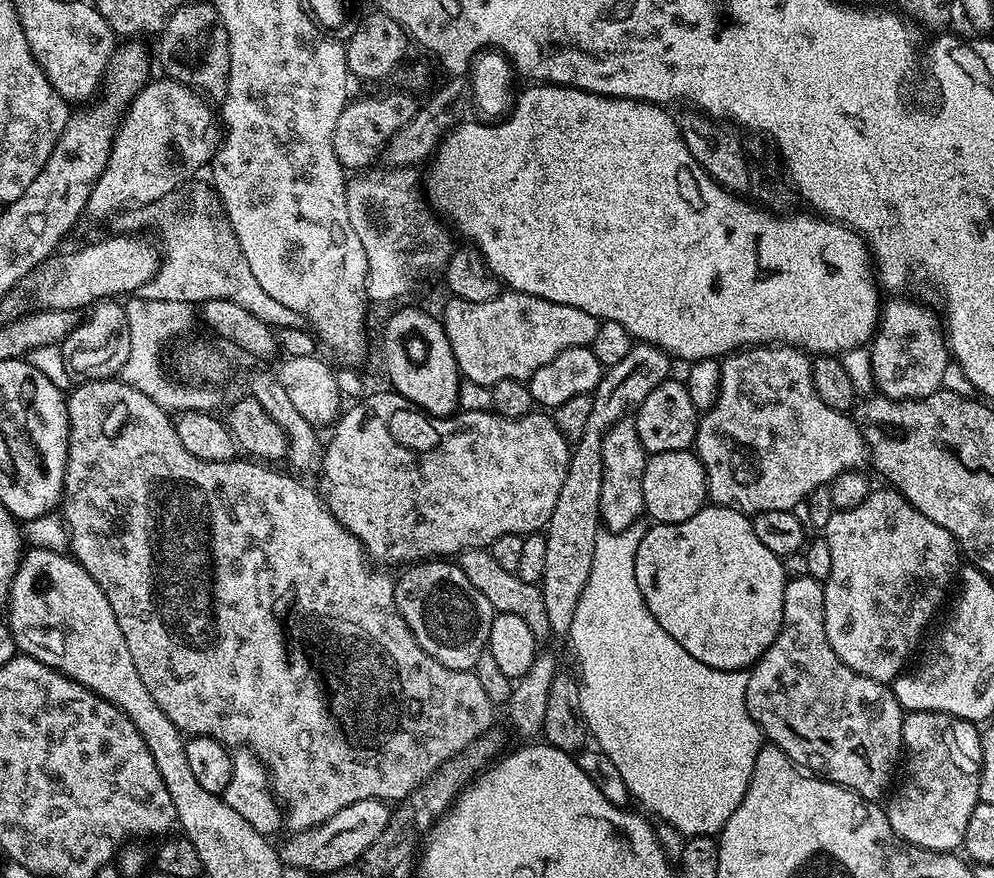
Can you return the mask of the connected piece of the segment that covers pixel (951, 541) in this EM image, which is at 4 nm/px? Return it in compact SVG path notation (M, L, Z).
M888 486L883 487L877 492L876 489L869 491L868 496L858 506L838 510L830 518L830 522L826 522L822 530L822 538L830 546L830 574L828 579L823 581L824 625L826 626L826 638L834 654L838 654L838 658L842 658L842 662L850 666L850 670L854 670L858 676L874 678L880 684L891 685L892 681L905 671L904 663L911 658L912 651L919 646L920 639L923 638L924 631L927 630L928 623L932 620L932 615L939 610L940 603L943 602L944 595L948 592L948 587L957 579L958 569L962 564L962 553L956 547L956 539L945 528L930 522L930 518L926 518L926 514L919 512L899 491Z

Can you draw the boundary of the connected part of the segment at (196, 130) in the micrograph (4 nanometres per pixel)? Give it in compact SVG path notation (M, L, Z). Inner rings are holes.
M171 78L163 79L149 79L128 105L128 111L116 129L106 166L92 185L86 209L89 217L108 216L111 212L155 204L171 197L168 195L179 184L187 185L220 147L222 132L217 117L215 120L208 109L209 101L187 84Z

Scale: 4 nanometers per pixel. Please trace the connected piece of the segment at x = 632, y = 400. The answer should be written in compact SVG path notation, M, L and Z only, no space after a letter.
M643 342L633 343L630 354L626 354L626 358L622 358L622 362L619 365L619 367L623 369L623 371L625 370L625 372L622 373L608 389L606 389L607 387L601 386L597 388L595 392L591 393L592 405L590 406L590 418L586 422L586 430L582 434L582 438L571 445L570 455L568 458L568 469L566 470L566 482L562 482L562 490L558 494L558 503L554 505L554 514L550 514L550 518L546 525L546 531L543 533L546 538L546 570L542 570L542 578L539 582L540 593L542 594L542 602L546 602L546 618L550 618L552 632L555 633L555 635L558 634L562 636L562 638L567 637L571 630L571 622L574 619L575 607L578 606L579 596L582 594L583 587L586 586L586 580L590 574L591 560L594 558L596 535L602 528L600 522L600 495L602 494L602 478L604 477L602 474L602 442L604 441L604 435L606 435L607 432L619 422L619 420L625 419L629 413L639 408L641 402L646 398L646 394L650 394L650 390L654 390L654 386L658 386L663 380L669 379L671 372L668 371L671 370L672 364L674 365L673 357L669 356L668 353L661 350L658 346Z

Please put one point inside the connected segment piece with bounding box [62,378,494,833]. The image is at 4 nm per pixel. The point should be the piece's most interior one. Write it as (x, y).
(253, 617)

